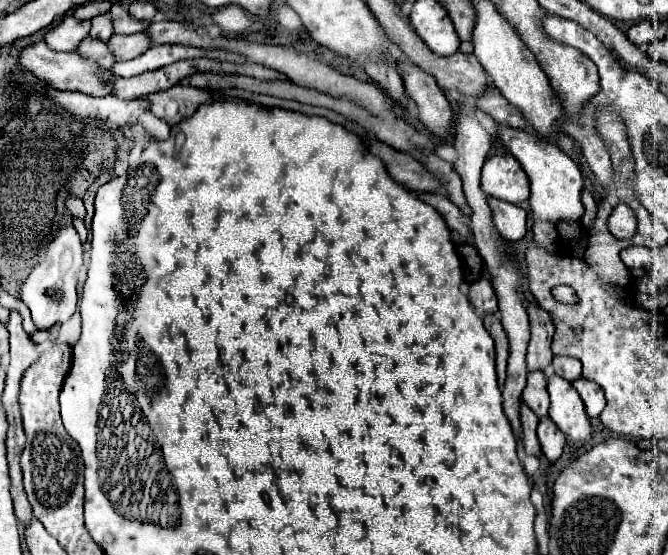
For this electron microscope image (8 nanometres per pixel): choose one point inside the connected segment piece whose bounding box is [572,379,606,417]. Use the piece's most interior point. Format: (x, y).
(593, 397)

